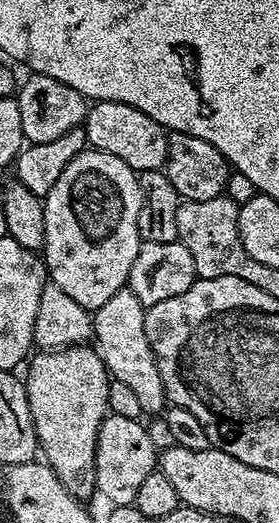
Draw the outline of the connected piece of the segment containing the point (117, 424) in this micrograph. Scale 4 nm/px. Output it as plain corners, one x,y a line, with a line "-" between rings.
107,415
100,423
96,443
96,492
104,495
112,506
132,506
138,489
150,473
157,471
158,449
150,442
147,427
140,420

